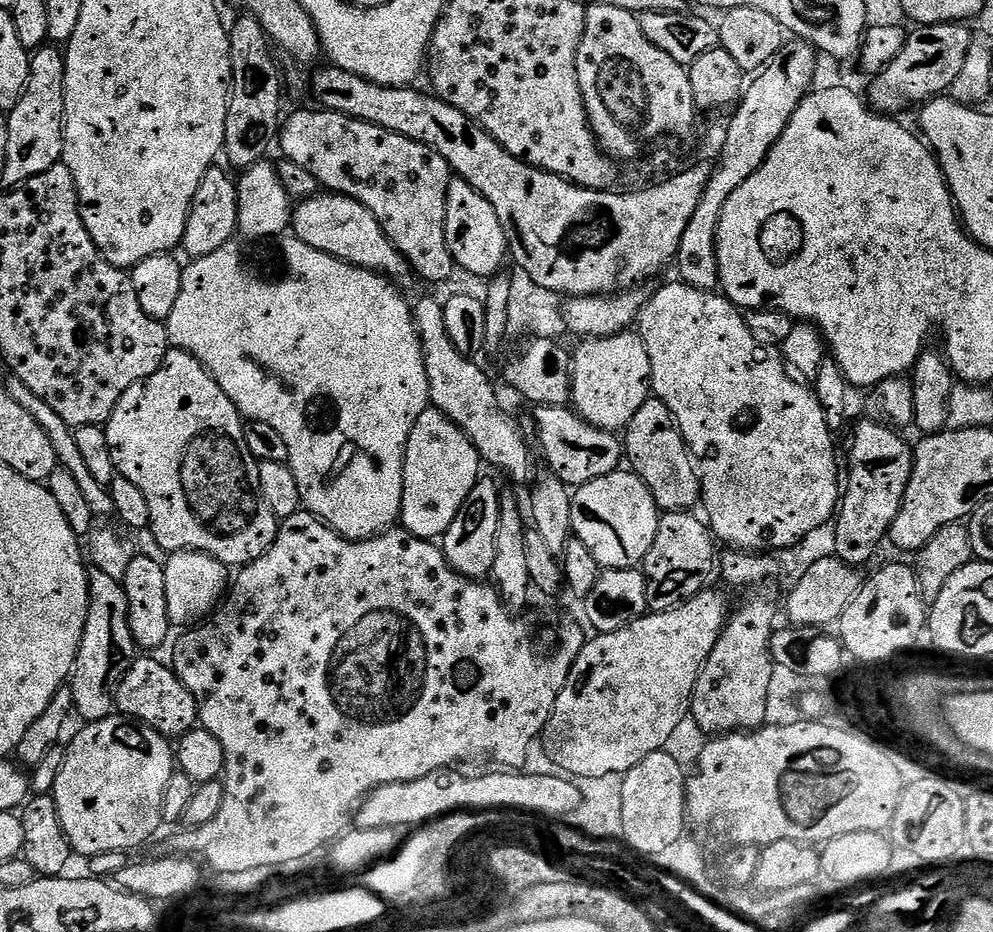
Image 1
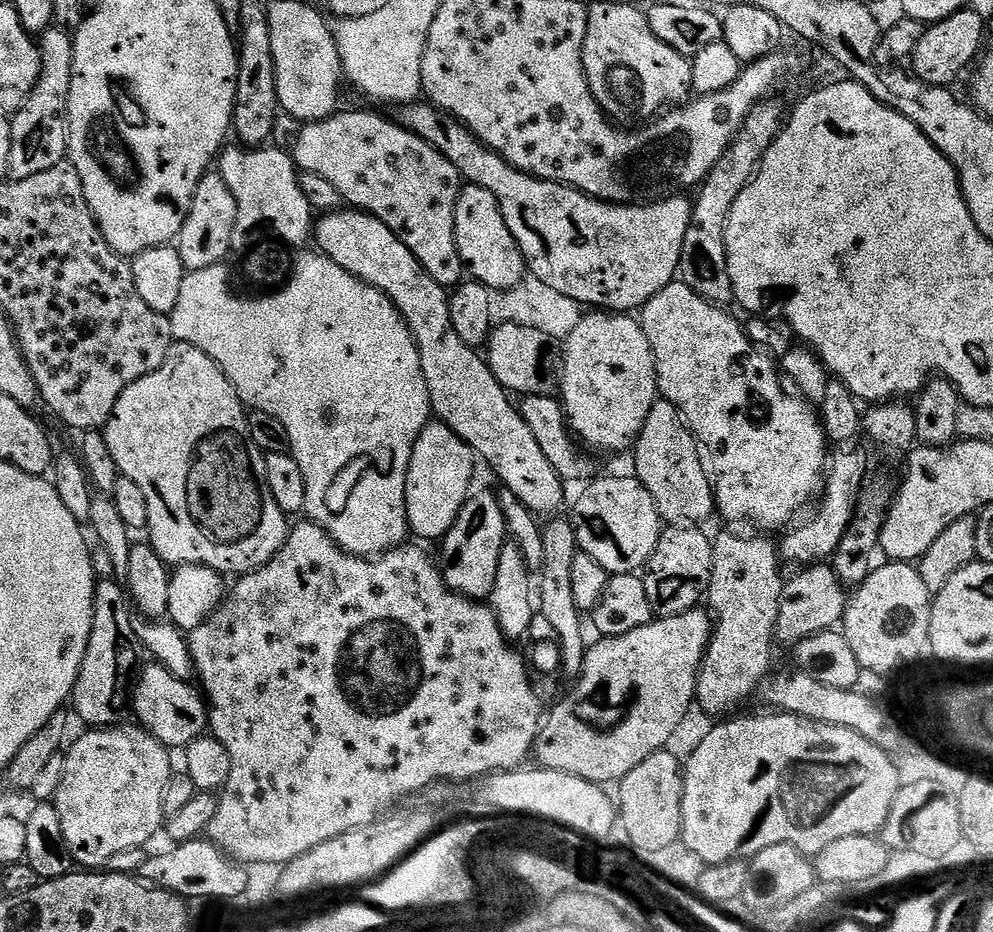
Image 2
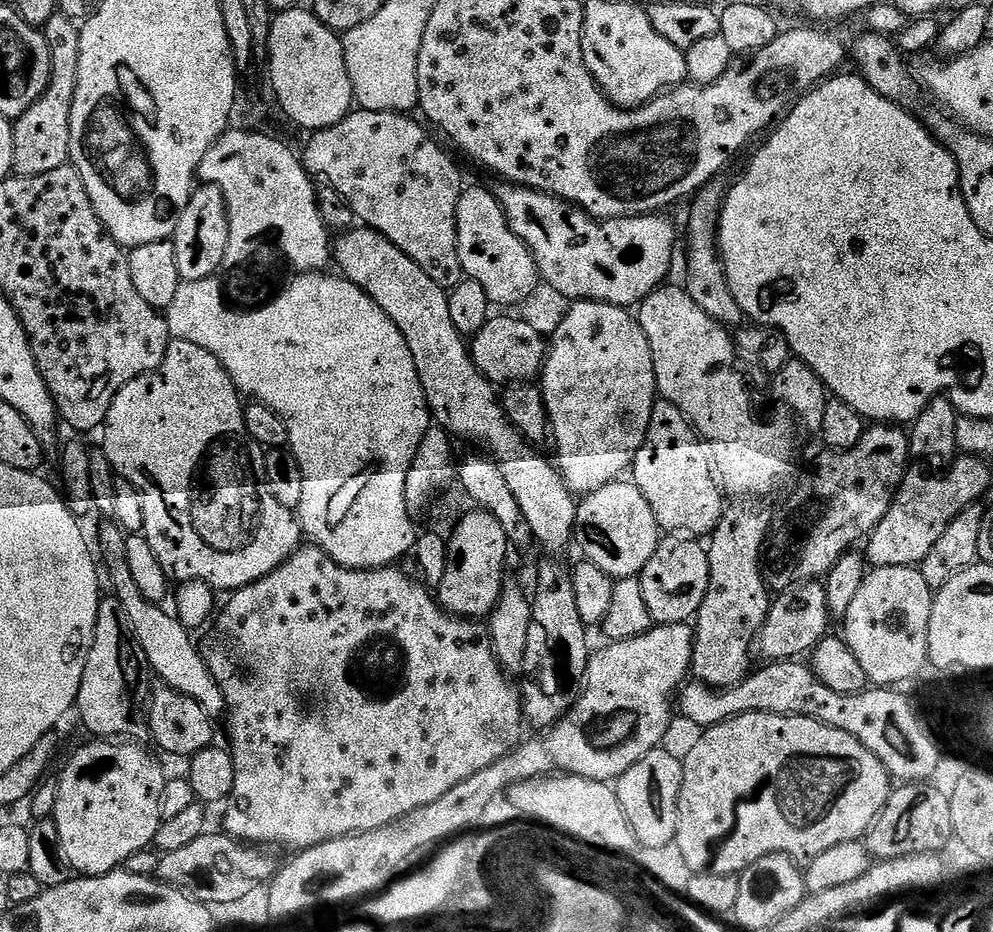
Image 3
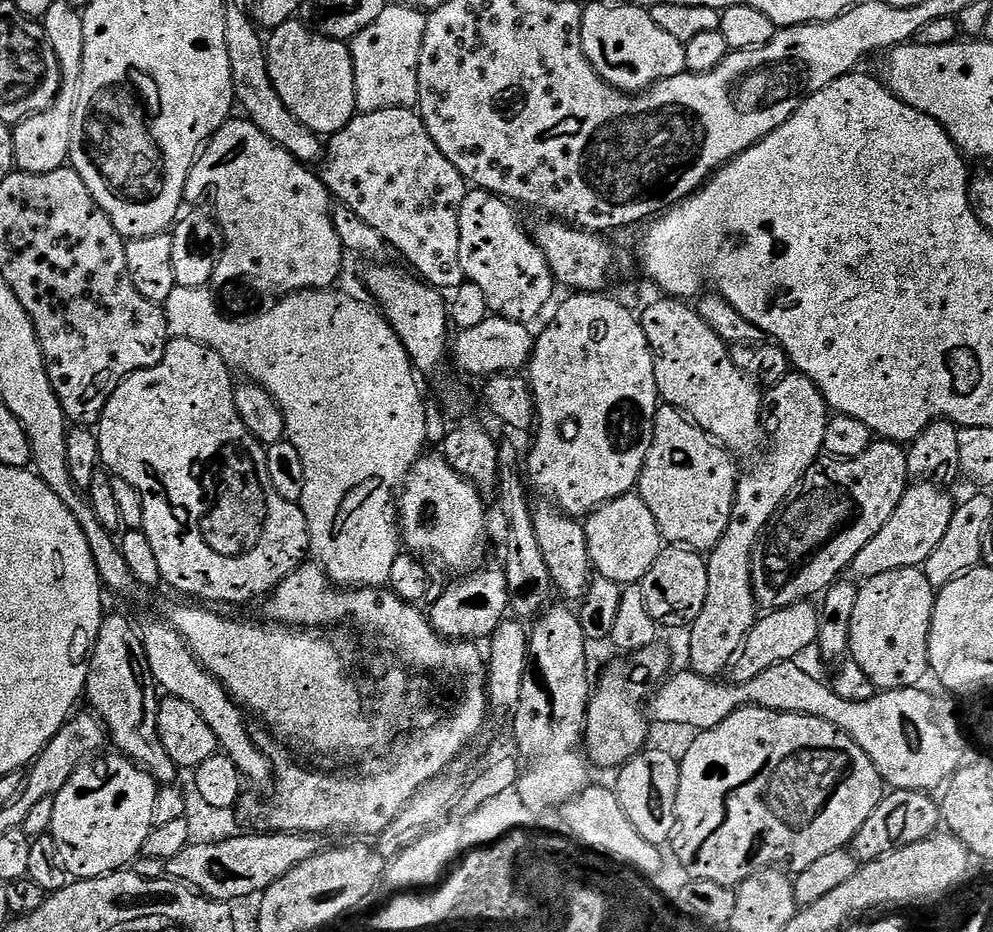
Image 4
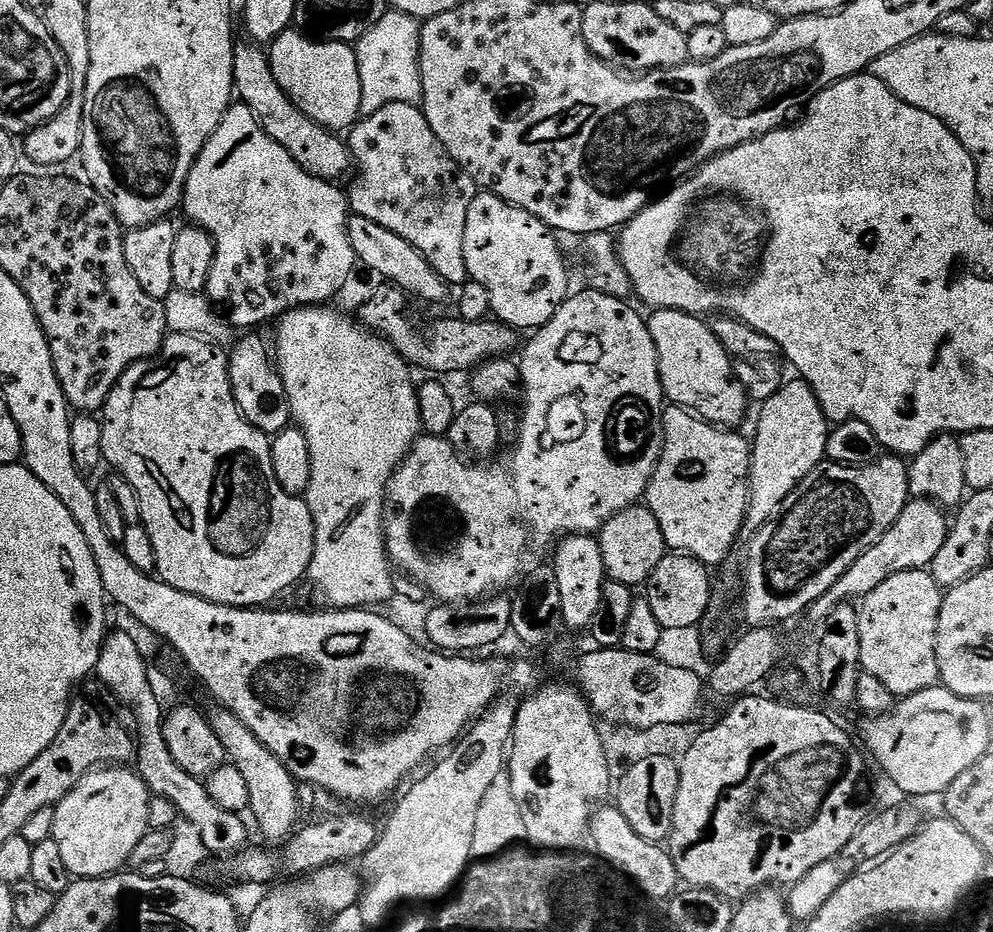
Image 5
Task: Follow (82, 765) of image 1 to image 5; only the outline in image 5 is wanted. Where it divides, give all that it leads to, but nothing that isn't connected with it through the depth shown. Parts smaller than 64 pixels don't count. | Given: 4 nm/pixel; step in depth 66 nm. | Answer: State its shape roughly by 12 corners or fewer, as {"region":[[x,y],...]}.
{"region":[[128,766],[97,767],[56,804],[73,878],[117,875],[150,830]]}

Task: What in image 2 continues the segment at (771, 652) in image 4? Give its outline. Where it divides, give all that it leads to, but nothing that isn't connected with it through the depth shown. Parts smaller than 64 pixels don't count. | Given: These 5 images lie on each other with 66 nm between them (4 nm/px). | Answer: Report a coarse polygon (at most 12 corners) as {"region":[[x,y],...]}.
{"region":[[827,563],[785,583],[775,639],[835,629],[849,601]]}

